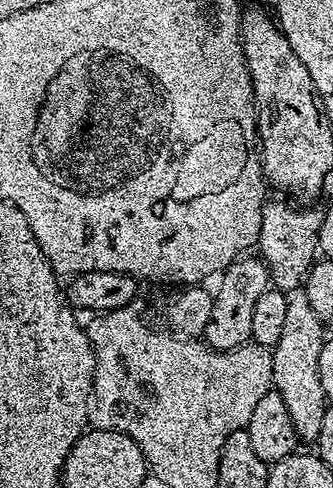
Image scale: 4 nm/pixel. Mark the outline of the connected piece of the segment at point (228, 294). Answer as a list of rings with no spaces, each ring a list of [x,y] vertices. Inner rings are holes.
[[[243,257],[222,271],[218,286],[212,294],[212,312],[205,332],[205,345],[215,351],[240,349],[252,339],[252,315],[255,305],[266,290],[271,289],[270,274],[261,257]]]

